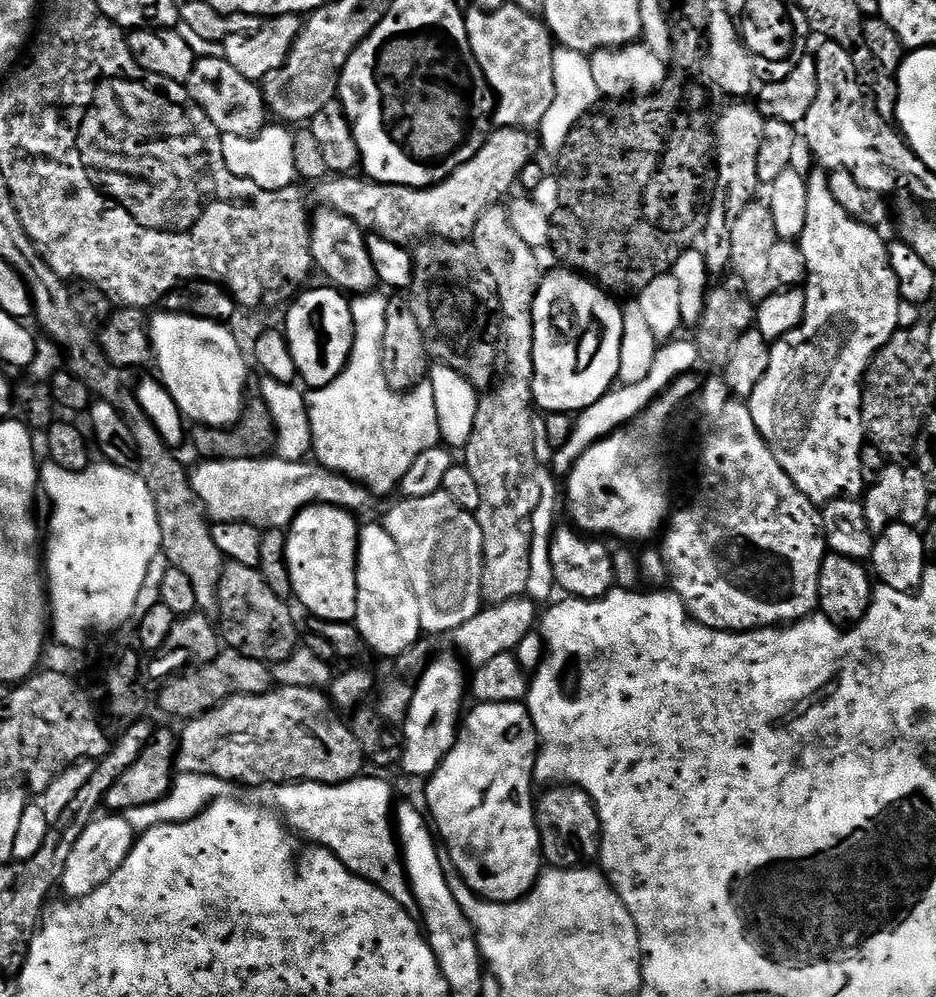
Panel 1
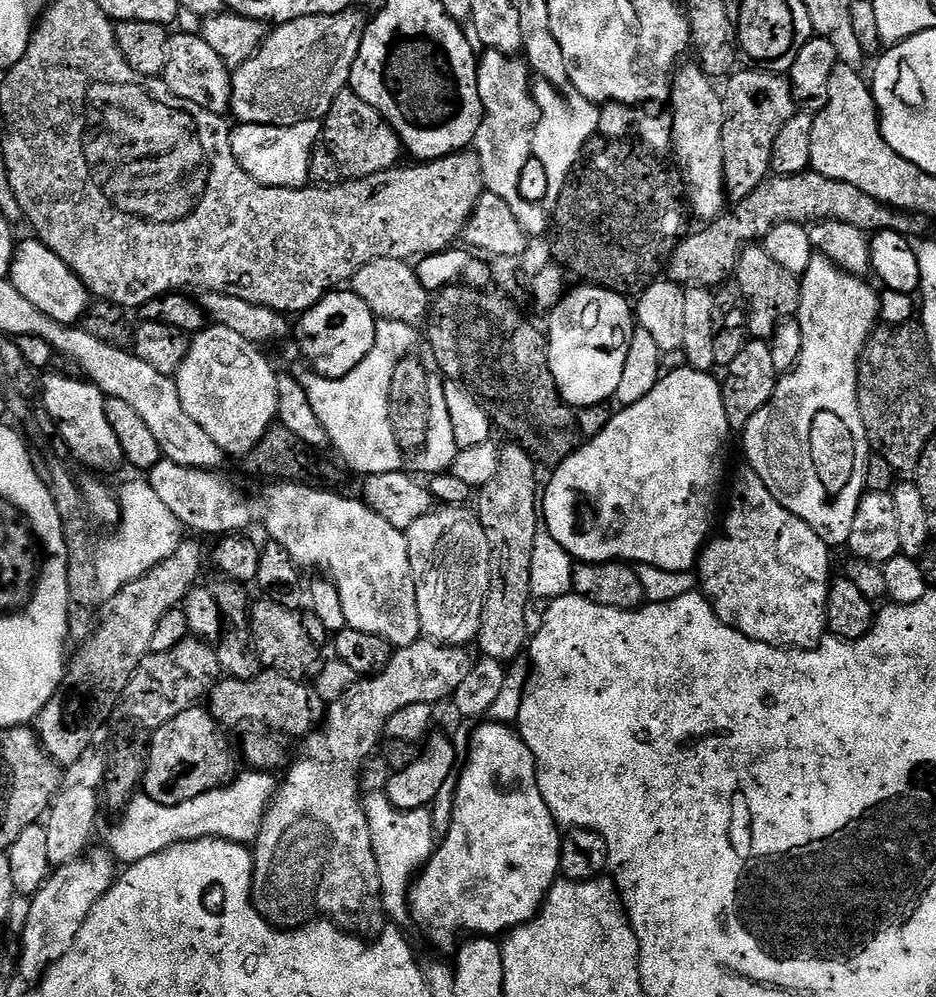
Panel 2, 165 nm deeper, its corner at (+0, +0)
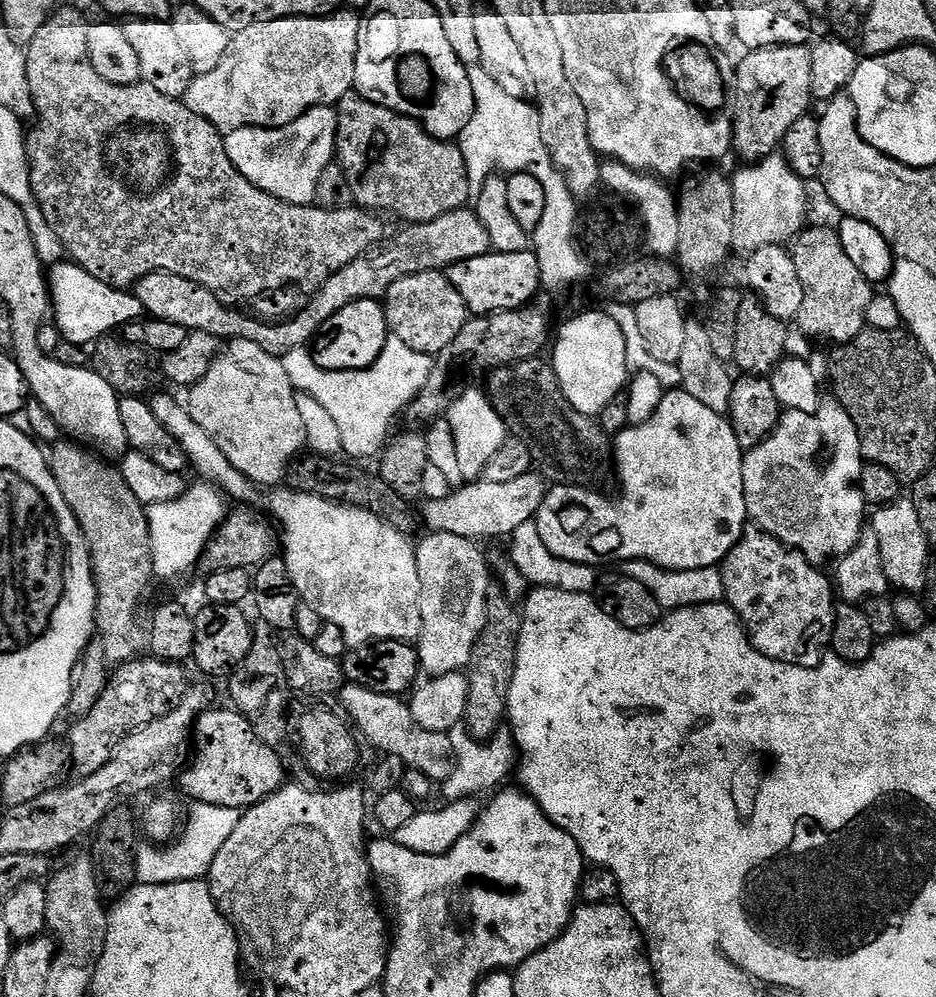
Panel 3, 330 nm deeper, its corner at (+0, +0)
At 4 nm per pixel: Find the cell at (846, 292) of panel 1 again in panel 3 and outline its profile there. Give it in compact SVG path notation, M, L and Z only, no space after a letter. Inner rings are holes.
M825 403L815 416L785 411L778 426L756 448L745 451L742 486L746 494L748 519L761 532L778 538L787 548L801 552L814 565L825 566L850 554L866 528L866 501L860 479L866 465L850 414L841 404Z

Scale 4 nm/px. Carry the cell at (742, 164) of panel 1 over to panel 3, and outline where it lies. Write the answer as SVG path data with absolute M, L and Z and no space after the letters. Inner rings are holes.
M774 46L773 48L758 48L747 53L741 64L735 65L736 88L736 120L738 132L732 134L732 147L735 155L740 155L744 162L757 162L766 159L781 147L794 122L798 118L809 115L810 106L813 107L812 83L810 82L810 66L812 65L811 47Z

